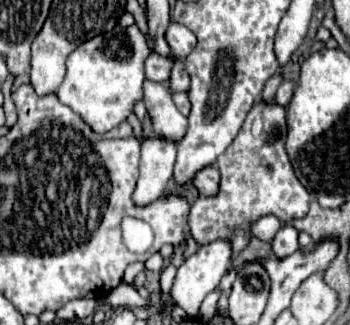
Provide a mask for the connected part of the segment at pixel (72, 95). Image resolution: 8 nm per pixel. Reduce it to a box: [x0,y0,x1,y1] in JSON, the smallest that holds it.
[57,24,151,134]

